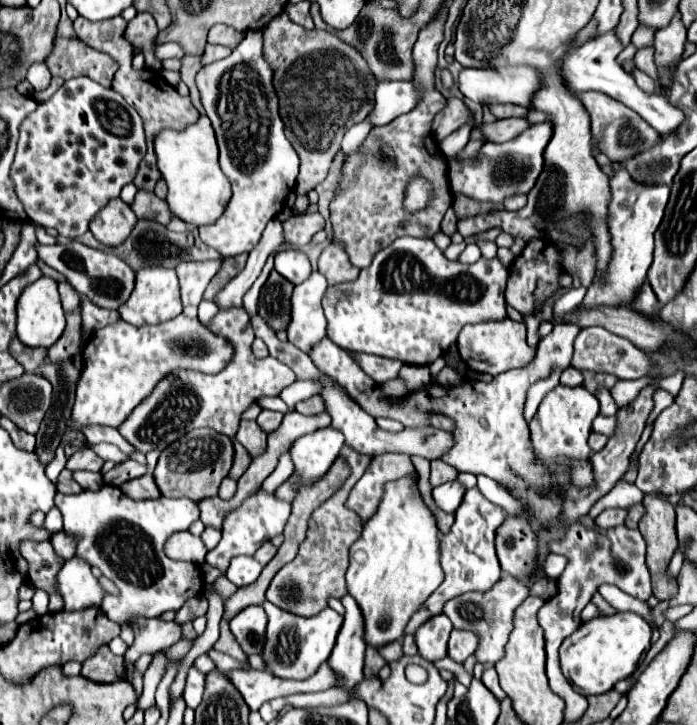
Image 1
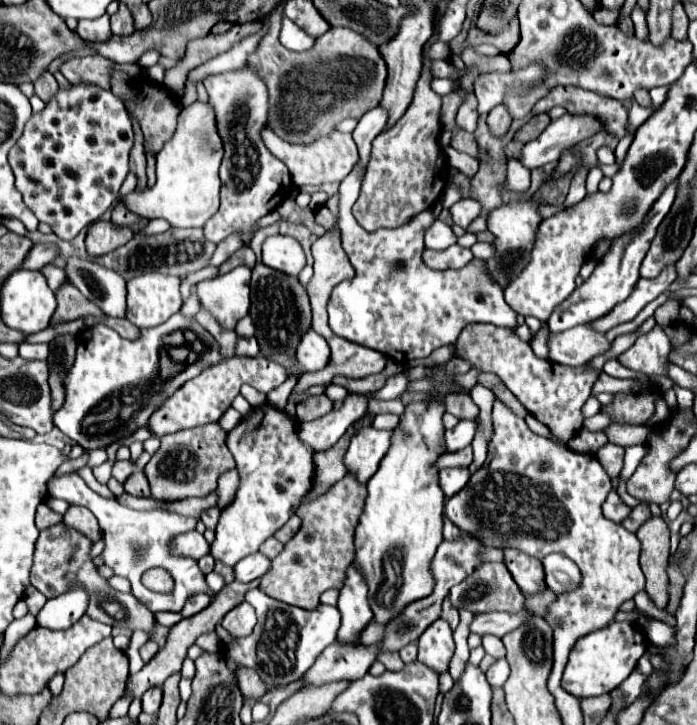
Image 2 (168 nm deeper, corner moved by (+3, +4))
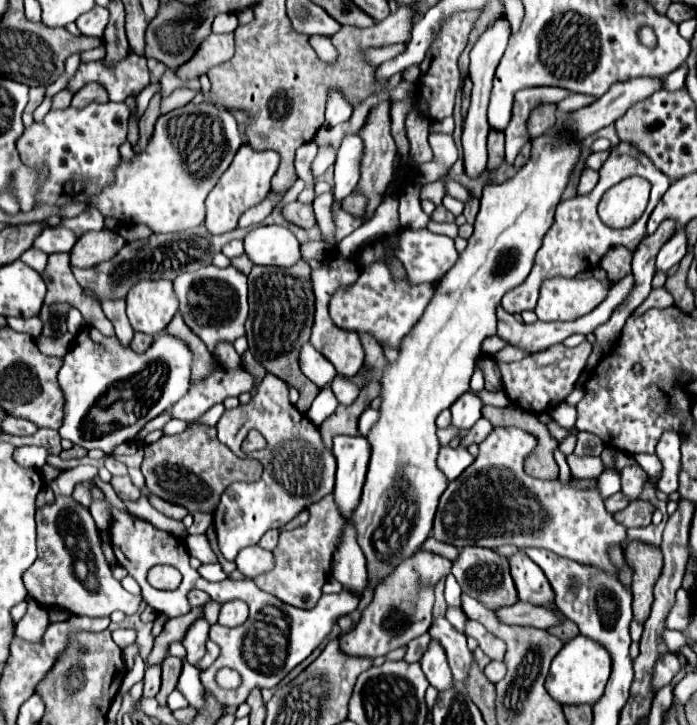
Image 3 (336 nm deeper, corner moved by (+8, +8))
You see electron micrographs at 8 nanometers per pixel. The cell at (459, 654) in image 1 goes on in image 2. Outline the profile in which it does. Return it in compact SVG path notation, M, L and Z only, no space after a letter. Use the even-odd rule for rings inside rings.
M508 612L476 614L472 624L470 624L470 632L478 634L478 636L494 634L494 636L502 638L504 634L518 628L524 622L524 618L526 618L526 612L518 612L518 614L508 614Z

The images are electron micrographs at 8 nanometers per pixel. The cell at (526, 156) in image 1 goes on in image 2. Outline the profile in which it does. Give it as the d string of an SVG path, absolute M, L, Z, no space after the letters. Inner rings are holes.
M564 114L558 120L552 120L548 128L538 136L538 140L530 140L520 150L520 162L528 170L558 162L564 148L576 146L588 136L602 130L602 124L592 116L570 116Z

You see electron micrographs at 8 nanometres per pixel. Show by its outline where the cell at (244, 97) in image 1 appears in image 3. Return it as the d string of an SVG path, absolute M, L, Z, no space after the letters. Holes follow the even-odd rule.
M243 142L243 146L235 154L229 170L219 178L217 186L207 196L207 218L205 218L207 230L213 234L225 234L229 230L235 230L241 214L245 210L257 206L269 194L271 178L277 172L277 168L279 168L277 152L273 152L273 150L257 152L247 142Z

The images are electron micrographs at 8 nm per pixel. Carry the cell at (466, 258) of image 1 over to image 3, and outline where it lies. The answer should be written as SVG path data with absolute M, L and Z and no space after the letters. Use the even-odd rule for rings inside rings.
M399 228L395 234L395 256L407 270L409 284L437 284L441 276L457 262L457 250L449 236L433 234L429 230L409 232L409 228Z

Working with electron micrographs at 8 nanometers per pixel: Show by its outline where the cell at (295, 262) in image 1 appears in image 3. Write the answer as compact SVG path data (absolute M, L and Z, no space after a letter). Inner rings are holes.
M257 226L247 232L245 254L253 264L289 268L299 258L299 240L285 226Z

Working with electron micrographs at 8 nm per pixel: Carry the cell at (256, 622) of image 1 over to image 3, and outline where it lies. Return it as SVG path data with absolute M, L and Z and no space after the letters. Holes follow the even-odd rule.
M229 600L221 606L221 612L219 612L219 624L221 626L227 626L227 628L233 628L233 626L239 626L247 620L247 604L241 602L241 600Z

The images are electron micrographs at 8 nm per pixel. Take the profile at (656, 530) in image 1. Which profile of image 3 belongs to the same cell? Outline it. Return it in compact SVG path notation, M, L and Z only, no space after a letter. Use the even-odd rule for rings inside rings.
M631 542L625 548L625 558L633 568L633 620L645 622L653 604L653 586L661 574L663 556L661 550L643 542Z

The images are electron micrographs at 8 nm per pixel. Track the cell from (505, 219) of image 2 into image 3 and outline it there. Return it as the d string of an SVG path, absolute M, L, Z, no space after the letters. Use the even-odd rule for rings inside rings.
M543 134L531 140L531 156L513 178L505 180L503 184L489 184L483 188L481 208L473 224L475 230L467 240L467 248L459 252L457 264L453 264L453 268L449 268L449 272L445 272L445 276L439 280L439 286L435 288L435 294L421 320L411 328L405 340L401 340L399 358L383 368L379 380L379 420L365 436L371 446L369 470L361 502L353 514L357 542L367 558L367 570L373 586L387 578L403 558L411 558L431 534L439 498L447 488L445 474L437 468L437 452L441 444L437 438L435 420L445 408L449 408L461 394L469 390L469 378L473 374L475 360L481 356L481 342L495 334L495 310L503 294L519 286L529 276L535 254L541 248L543 236L553 224L555 208L565 186L569 184L579 156L581 140L577 140L577 144L565 144L565 148L549 148L549 136Z

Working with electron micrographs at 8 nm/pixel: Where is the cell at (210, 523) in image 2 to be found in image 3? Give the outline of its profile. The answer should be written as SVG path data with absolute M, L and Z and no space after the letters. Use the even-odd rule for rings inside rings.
M195 512L193 514L193 524L187 528L187 532L189 534L205 534L205 530L207 530L207 526L211 524L211 514L203 514L203 512Z

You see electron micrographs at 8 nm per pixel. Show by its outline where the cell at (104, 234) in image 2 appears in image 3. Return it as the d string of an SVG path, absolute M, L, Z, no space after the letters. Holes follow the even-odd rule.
M113 230L87 232L83 234L71 250L71 264L77 268L91 268L105 260L111 260L121 248L125 240Z

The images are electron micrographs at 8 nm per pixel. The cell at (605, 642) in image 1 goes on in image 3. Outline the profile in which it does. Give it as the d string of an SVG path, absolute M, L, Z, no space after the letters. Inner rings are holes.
M579 634L577 638L563 644L559 654L553 658L551 672L549 672L549 678L545 682L545 688L547 688L549 696L563 706L565 704L571 704L571 706L591 704L593 706L603 696L609 674L611 674L609 652L601 644L597 644L595 640Z

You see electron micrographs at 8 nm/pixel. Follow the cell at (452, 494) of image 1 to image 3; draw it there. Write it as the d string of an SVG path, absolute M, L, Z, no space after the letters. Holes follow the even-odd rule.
M441 446L439 450L439 470L447 476L447 480L455 480L465 468L473 464L473 456L467 452L467 448L453 448L453 446Z

